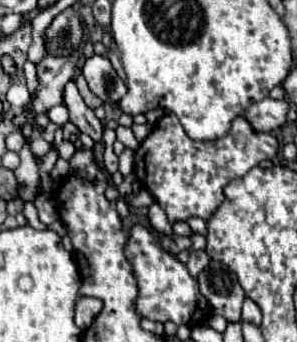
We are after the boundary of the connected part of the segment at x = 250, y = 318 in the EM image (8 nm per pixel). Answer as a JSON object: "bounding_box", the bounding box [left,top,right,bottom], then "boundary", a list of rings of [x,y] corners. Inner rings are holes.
{"bounding_box":[241,298,261,326],"boundary":[[[245,298],[245,302],[243,302],[241,320],[243,320],[243,322],[251,322],[251,324],[259,326],[259,320],[261,320],[261,312],[259,312],[259,306],[257,306],[257,304],[255,304],[251,298]]]}

